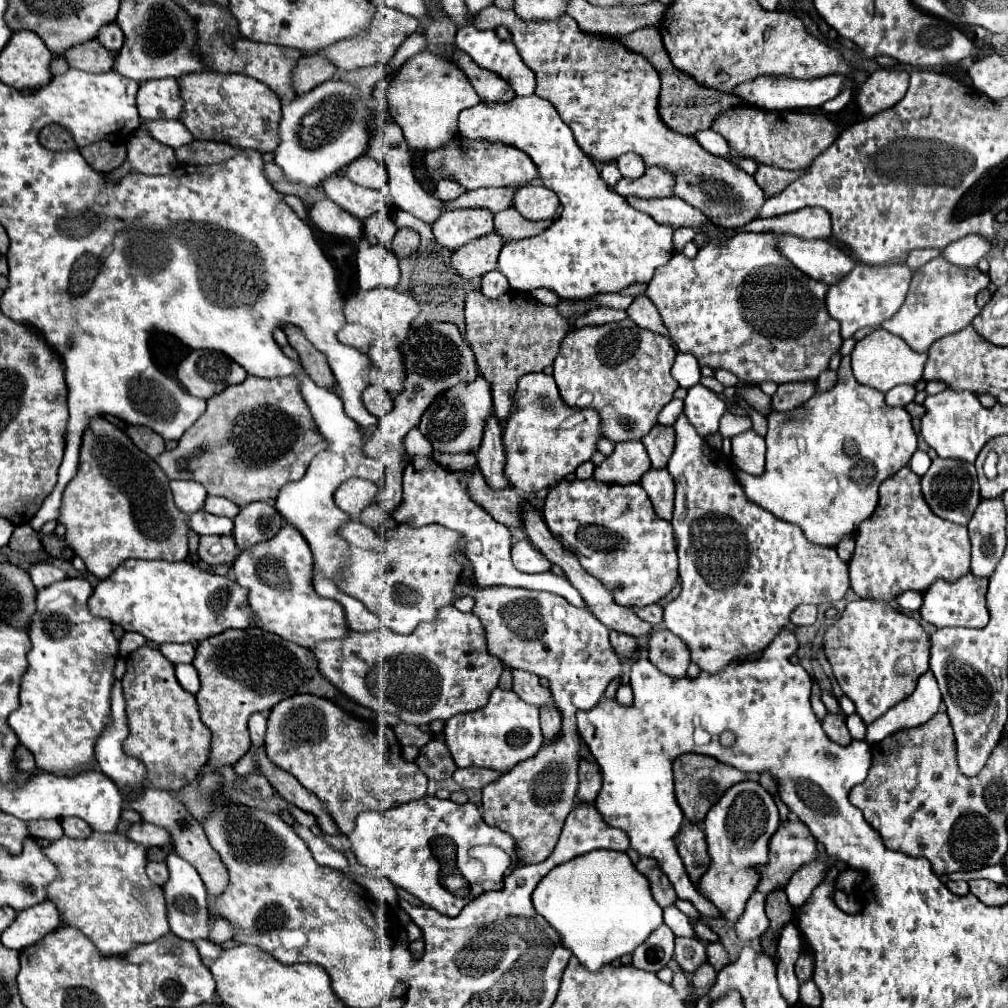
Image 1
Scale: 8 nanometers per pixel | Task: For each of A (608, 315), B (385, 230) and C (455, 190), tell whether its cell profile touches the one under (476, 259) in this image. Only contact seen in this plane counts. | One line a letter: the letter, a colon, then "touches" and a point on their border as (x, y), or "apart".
A: apart
B: apart
C: apart

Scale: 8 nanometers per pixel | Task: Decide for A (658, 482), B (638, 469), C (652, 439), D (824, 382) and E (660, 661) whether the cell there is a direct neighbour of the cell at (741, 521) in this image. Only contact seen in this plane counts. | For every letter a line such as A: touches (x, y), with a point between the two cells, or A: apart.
A: touches (674, 492)
B: apart
C: touches (673, 446)
D: apart
E: touches (681, 639)

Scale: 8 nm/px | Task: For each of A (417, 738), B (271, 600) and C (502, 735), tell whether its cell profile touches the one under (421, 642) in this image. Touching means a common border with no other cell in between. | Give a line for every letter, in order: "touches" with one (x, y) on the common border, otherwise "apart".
A: touches (410, 723)
B: touches (332, 639)
C: touches (473, 710)

